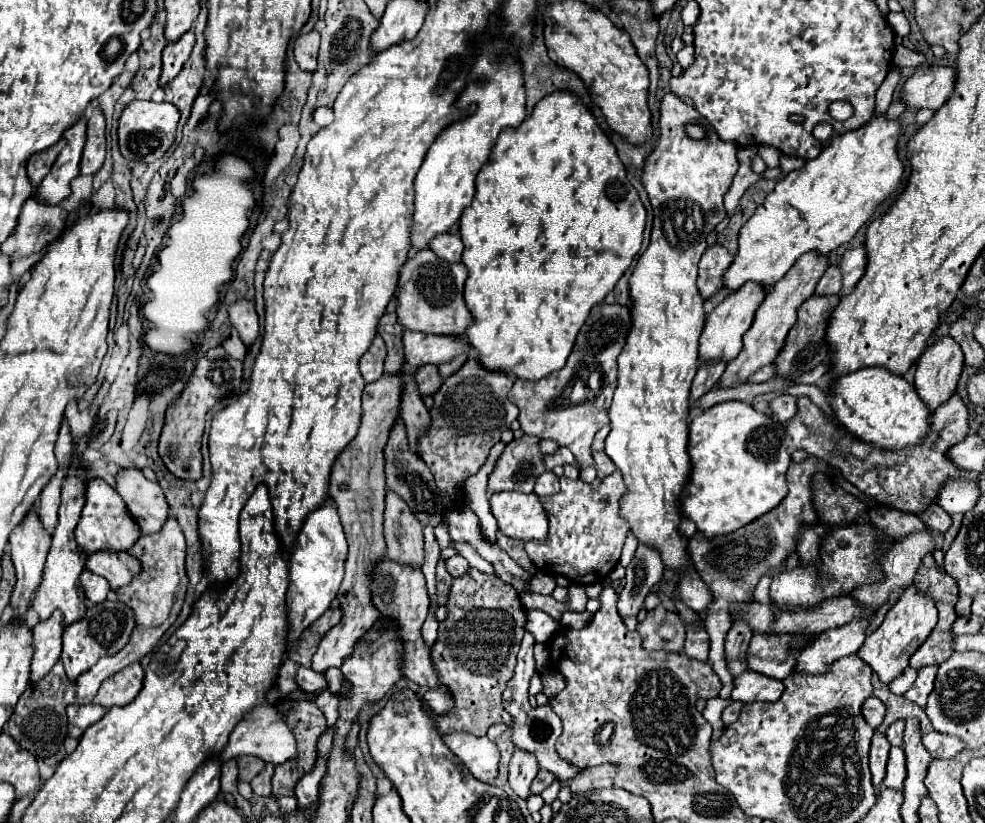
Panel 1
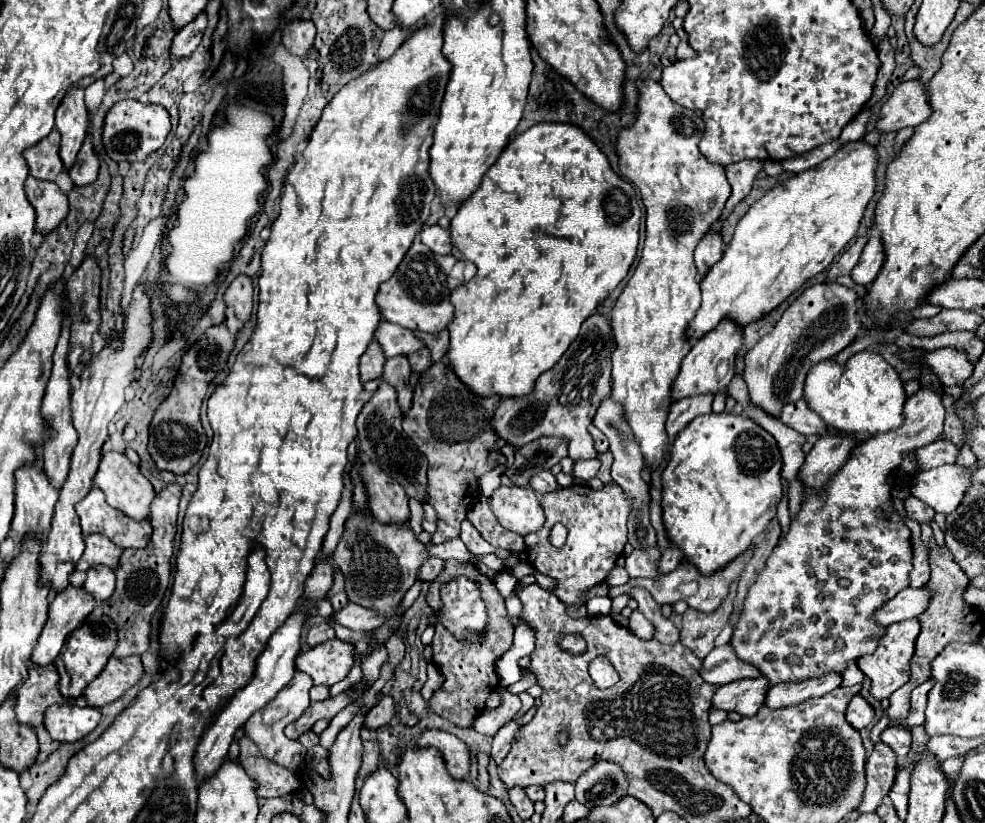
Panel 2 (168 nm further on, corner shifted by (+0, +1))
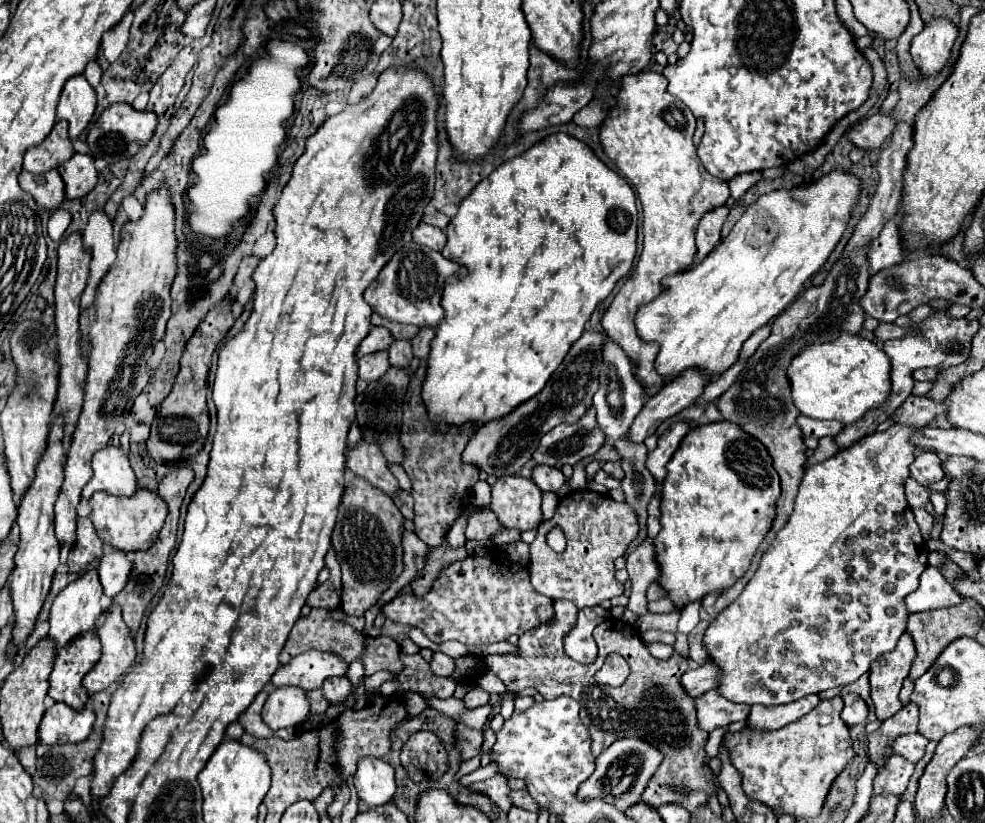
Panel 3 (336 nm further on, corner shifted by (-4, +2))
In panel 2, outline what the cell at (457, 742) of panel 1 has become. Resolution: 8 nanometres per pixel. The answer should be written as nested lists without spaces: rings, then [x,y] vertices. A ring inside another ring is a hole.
[[[424,730],[416,744],[418,748],[430,748],[430,746],[438,748],[438,752],[446,762],[446,770],[448,774],[452,774],[452,778],[462,780],[468,774],[470,770],[468,746],[454,734],[448,734],[442,730]]]

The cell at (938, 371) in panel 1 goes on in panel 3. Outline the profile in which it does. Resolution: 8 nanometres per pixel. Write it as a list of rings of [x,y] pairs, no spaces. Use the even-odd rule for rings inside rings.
[[[894,423],[890,429],[886,431],[876,431],[864,439],[860,439],[856,445],[840,451],[838,455],[816,463],[812,467],[808,467],[808,471],[804,473],[804,479],[800,483],[798,495],[796,495],[796,503],[794,503],[794,511],[788,519],[788,523],[784,525],[784,529],[780,529],[776,533],[776,539],[772,541],[770,549],[764,553],[758,571],[754,573],[754,577],[748,581],[748,585],[744,587],[744,591],[740,593],[740,597],[730,603],[708,627],[706,635],[704,635],[704,643],[706,649],[710,653],[710,659],[724,671],[718,691],[736,703],[748,703],[748,705],[780,705],[780,703],[788,703],[788,701],[796,701],[800,697],[806,697],[810,693],[822,693],[830,687],[838,687],[838,685],[848,685],[852,681],[856,681],[862,673],[866,673],[870,669],[870,663],[876,661],[880,655],[892,651],[900,639],[900,635],[906,631],[906,619],[908,619],[908,611],[904,607],[904,597],[912,591],[918,589],[918,581],[922,571],[928,565],[928,547],[926,541],[920,535],[920,529],[914,521],[912,509],[908,509],[906,497],[904,497],[904,483],[910,477],[910,465],[918,453],[916,445],[912,443],[912,435],[916,431],[920,431],[922,427],[914,427],[914,425],[902,425],[902,423]]]

